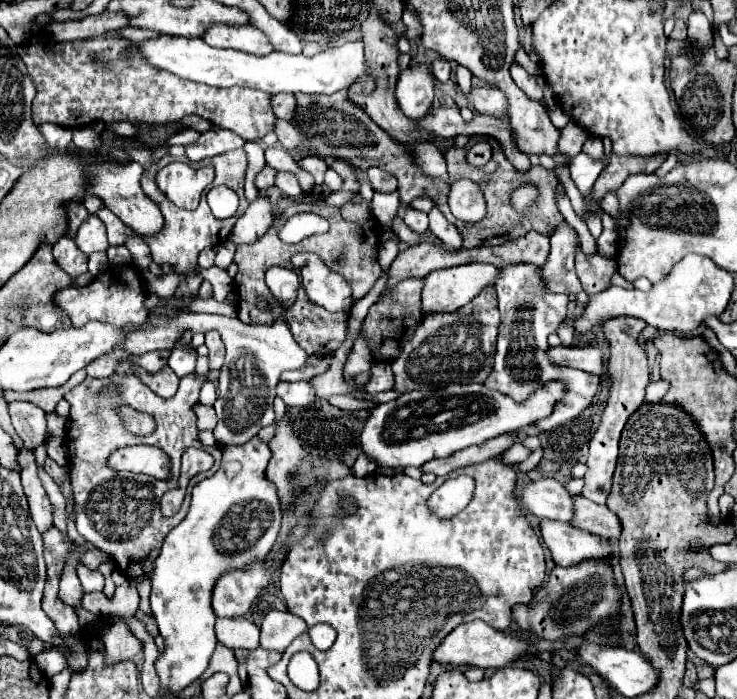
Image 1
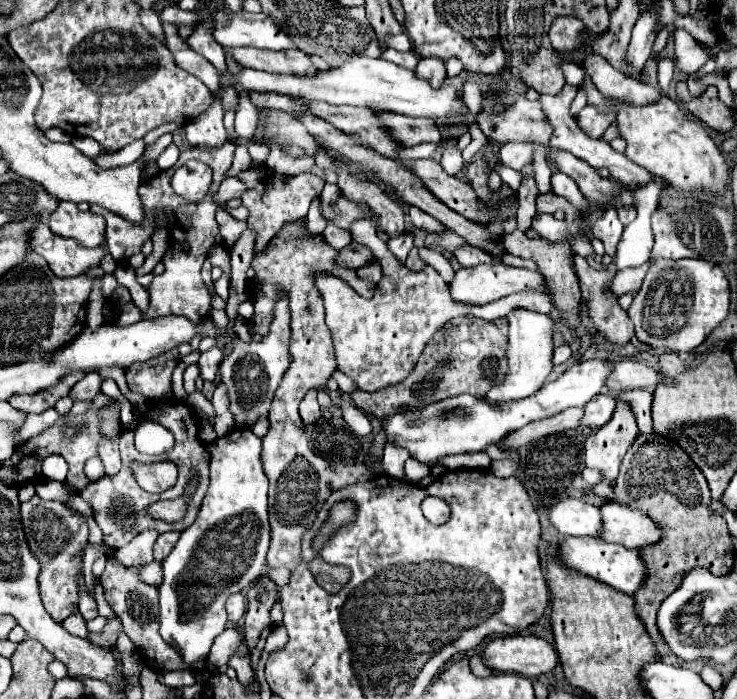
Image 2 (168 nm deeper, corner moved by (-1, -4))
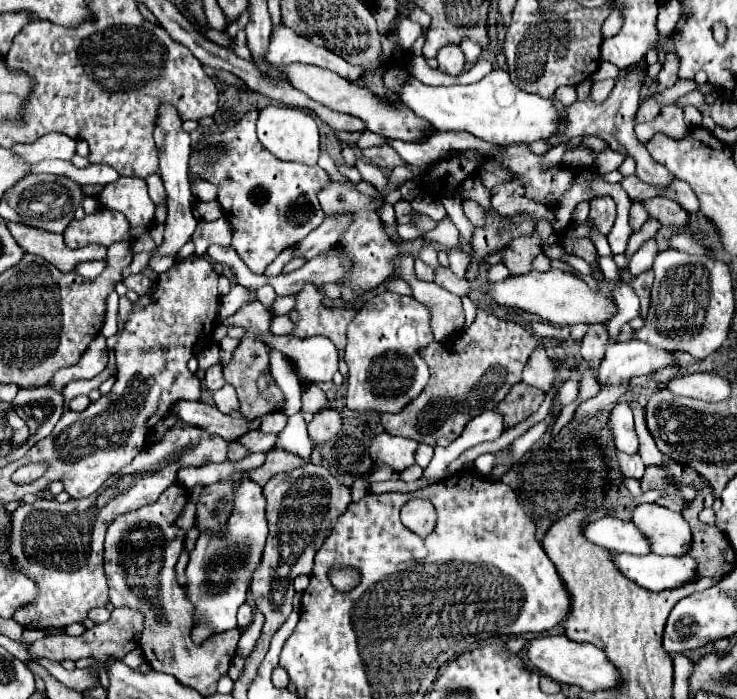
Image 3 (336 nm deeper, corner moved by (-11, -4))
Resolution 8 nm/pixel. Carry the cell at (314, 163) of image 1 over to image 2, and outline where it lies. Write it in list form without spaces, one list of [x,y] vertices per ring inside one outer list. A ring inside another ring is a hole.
[[[319,200],[317,202],[313,202],[313,206],[311,206],[311,210],[309,210],[309,214],[307,214],[307,232],[313,236],[317,236],[317,234],[321,234],[323,230],[325,230],[325,226],[327,226],[327,222],[323,222],[323,218],[321,218],[321,212],[319,212]]]

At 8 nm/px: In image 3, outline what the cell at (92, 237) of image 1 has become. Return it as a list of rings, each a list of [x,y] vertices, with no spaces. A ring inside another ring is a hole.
[[[129,274],[129,276],[125,276],[121,282],[123,282],[129,290],[135,290],[135,292],[139,292],[139,294],[149,294],[149,292],[153,292],[153,288],[155,288],[153,280],[149,280],[149,278],[143,276],[143,274]]]

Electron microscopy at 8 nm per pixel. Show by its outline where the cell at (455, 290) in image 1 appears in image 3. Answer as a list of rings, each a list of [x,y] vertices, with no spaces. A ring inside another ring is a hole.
[[[551,268],[549,272],[531,270],[521,276],[509,276],[501,282],[489,282],[483,290],[491,300],[501,306],[513,306],[525,312],[533,312],[541,316],[545,322],[569,326],[569,324],[587,324],[587,322],[607,322],[615,312],[615,304],[611,298],[605,298],[601,292],[589,290],[589,286],[571,274]]]

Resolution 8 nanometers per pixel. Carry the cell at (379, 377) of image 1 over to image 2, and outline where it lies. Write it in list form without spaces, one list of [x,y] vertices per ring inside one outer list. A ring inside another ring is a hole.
[[[335,370],[331,376],[333,376],[333,380],[339,384],[341,392],[345,392],[345,394],[351,394],[351,392],[353,392],[353,388],[357,388],[357,386],[355,386],[355,382],[353,382],[349,376],[345,376],[343,372],[339,372],[339,370]]]

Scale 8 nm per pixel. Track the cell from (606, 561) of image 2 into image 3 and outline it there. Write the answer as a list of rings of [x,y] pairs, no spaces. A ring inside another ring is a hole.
[[[615,554],[611,560],[631,582],[651,590],[661,592],[667,588],[683,586],[697,578],[695,560],[687,556],[659,556],[659,554]]]

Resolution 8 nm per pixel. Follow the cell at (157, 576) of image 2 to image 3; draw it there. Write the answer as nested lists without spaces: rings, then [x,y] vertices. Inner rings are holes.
[[[184,550],[178,559],[177,565],[175,567],[175,572],[177,575],[177,580],[181,585],[186,585],[188,580],[185,574],[185,570],[189,561],[189,553]]]

